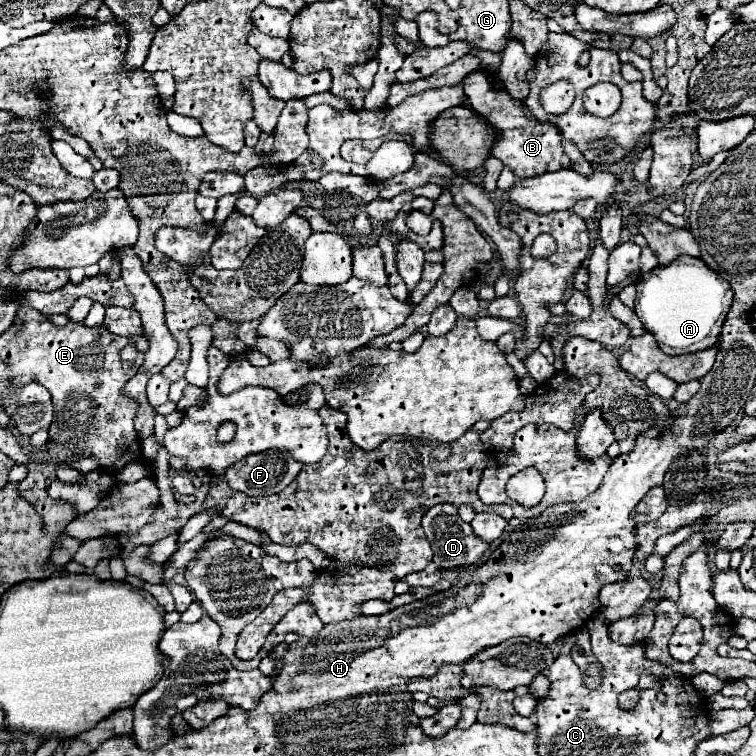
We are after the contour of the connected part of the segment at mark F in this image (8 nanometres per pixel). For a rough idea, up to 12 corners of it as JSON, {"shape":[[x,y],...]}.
{"shape":[[283,450],[249,454],[225,470],[247,496],[271,496],[297,478],[303,462]]}

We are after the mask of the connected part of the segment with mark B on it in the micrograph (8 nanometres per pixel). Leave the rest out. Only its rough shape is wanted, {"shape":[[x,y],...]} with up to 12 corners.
{"shape":[[481,70],[469,106],[497,130],[491,156],[517,178],[571,168],[551,122],[493,90]]}

